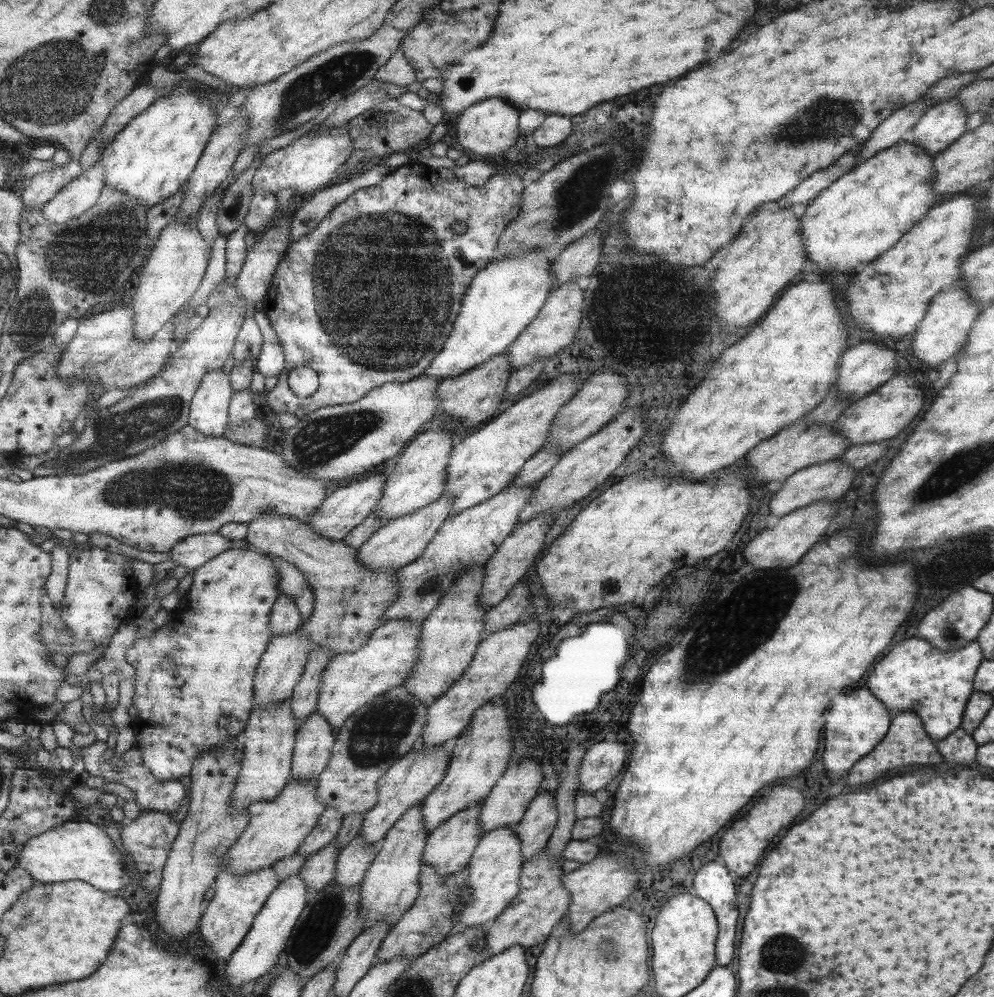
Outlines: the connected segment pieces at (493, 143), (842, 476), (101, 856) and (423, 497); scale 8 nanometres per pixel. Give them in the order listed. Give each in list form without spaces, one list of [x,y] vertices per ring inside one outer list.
[[[488,98],[488,102],[476,102],[470,108],[460,112],[456,122],[458,146],[464,148],[466,155],[471,159],[488,160],[489,157],[501,155],[506,148],[514,145],[519,136],[520,112],[506,104],[500,98]]]
[[[842,458],[830,460],[830,462],[820,462],[820,464],[812,464],[808,468],[798,470],[792,476],[785,479],[784,485],[780,491],[770,495],[770,514],[772,520],[780,519],[786,516],[787,513],[792,513],[794,510],[806,508],[816,502],[832,502],[839,500],[846,494],[850,488],[852,481],[855,479],[858,470],[848,468],[842,464]]]
[[[68,821],[32,838],[19,862],[19,866],[26,868],[40,883],[86,881],[104,892],[124,890],[126,884],[130,884],[130,877],[125,872],[126,865],[124,852],[114,844],[104,828],[92,821]]]
[[[449,429],[430,430],[420,434],[414,442],[409,442],[402,451],[398,463],[394,470],[388,474],[388,479],[384,483],[384,493],[376,503],[376,512],[380,514],[384,523],[392,521],[394,518],[406,516],[414,513],[414,510],[424,508],[439,500],[444,492],[446,483],[448,464],[452,456],[453,433]]]

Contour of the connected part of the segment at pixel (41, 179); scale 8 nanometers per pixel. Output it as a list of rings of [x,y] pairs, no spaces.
[[[70,161],[48,170],[48,172],[40,172],[35,176],[30,185],[21,189],[22,196],[28,209],[37,209],[38,211],[54,201],[70,182],[74,182],[76,178],[80,178],[84,174],[85,168],[82,162]]]

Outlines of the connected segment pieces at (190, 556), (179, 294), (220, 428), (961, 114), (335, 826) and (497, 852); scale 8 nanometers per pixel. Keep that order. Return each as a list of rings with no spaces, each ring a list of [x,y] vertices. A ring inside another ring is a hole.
[[[218,532],[196,534],[178,542],[170,552],[170,559],[176,562],[178,566],[190,569],[192,573],[222,552],[230,550],[232,545],[232,541],[220,536]]]
[[[198,217],[190,218],[186,222],[182,220],[170,222],[162,229],[156,244],[151,247],[146,263],[139,272],[139,286],[136,293],[132,293],[131,299],[138,341],[144,343],[152,341],[152,336],[164,328],[202,284],[212,246],[204,242],[204,236],[200,234],[196,223]]]
[[[223,368],[208,372],[191,402],[191,426],[204,436],[222,437],[222,432],[229,426],[229,406],[233,393],[230,374],[224,373]]]
[[[957,98],[938,103],[924,112],[905,140],[935,156],[963,137],[968,116]]]
[[[327,808],[323,816],[319,818],[319,824],[307,836],[307,840],[304,840],[303,844],[300,845],[297,850],[298,854],[309,857],[314,852],[328,846],[340,831],[343,820],[344,816],[336,808]]]
[[[512,826],[497,828],[491,833],[484,834],[480,844],[472,853],[471,860],[467,864],[470,875],[468,875],[468,886],[472,899],[464,905],[462,914],[458,915],[458,927],[474,928],[480,924],[489,924],[508,908],[512,900],[519,896],[520,875],[526,864],[523,862],[523,847],[520,838],[513,832]]]

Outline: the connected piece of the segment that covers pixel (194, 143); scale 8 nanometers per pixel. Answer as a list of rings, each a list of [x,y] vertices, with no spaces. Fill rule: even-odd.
[[[187,90],[165,92],[150,108],[132,118],[103,153],[108,185],[122,190],[142,207],[161,204],[175,196],[195,172],[196,162],[212,134],[216,120],[215,107]]]

